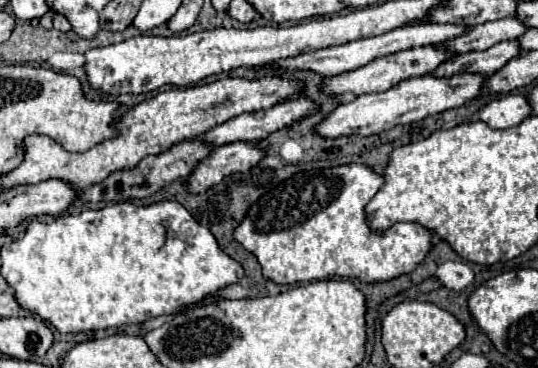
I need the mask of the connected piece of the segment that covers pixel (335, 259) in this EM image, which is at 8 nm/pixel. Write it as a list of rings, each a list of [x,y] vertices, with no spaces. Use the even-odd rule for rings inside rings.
[[[347,164],[337,168],[309,170],[299,172],[293,178],[281,182],[275,190],[263,194],[245,214],[243,222],[235,228],[233,238],[251,252],[263,270],[263,278],[275,284],[297,284],[297,282],[315,282],[327,278],[355,278],[365,284],[387,282],[401,274],[413,272],[417,264],[425,258],[431,244],[431,232],[419,224],[403,222],[389,228],[385,234],[371,232],[365,224],[365,204],[381,188],[383,176],[375,174],[363,164]]]

